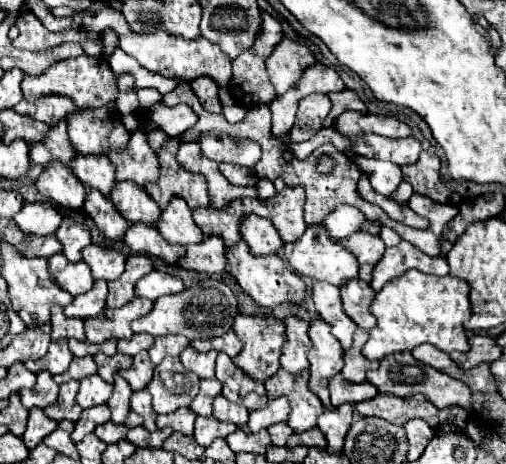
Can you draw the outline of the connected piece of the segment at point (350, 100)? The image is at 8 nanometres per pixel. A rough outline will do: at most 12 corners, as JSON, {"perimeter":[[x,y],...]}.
{"perimeter":[[353,90],[331,94],[333,110],[335,120],[345,110],[367,112],[365,102]]}

